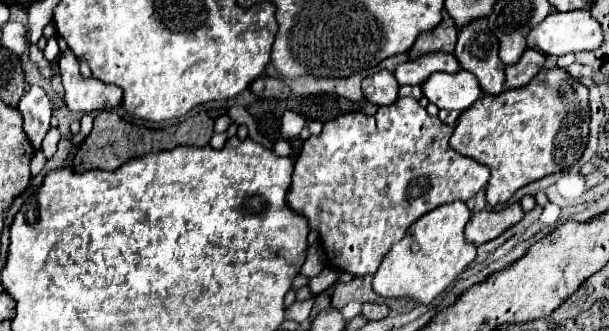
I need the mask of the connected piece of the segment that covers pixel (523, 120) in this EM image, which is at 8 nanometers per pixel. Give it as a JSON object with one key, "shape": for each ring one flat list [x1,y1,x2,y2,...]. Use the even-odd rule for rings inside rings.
{"shape":[[564,69,540,71,528,85,520,89,508,89,500,95,482,95,474,107,466,109,450,137,450,147,460,155,466,155,482,165,488,165,492,177,486,185,486,201,490,205,506,203,520,187,538,181,550,173,568,171,584,153,588,145,588,125,590,125,590,107,588,107,588,87,574,79]]}

